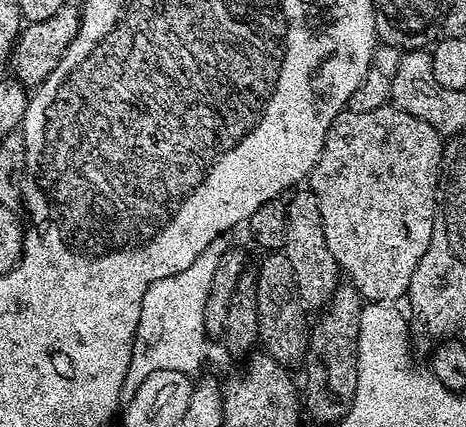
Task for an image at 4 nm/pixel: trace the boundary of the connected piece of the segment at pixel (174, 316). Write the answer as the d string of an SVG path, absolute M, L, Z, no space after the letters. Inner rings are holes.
M229 235L217 236L216 239L180 274L157 280L148 286L142 299L140 322L132 346L132 362L122 387L123 397L136 394L140 382L156 370L180 370L187 374L194 371L206 360L208 337L204 330L204 302L208 302L208 290L212 290L212 277L220 258L232 247Z

